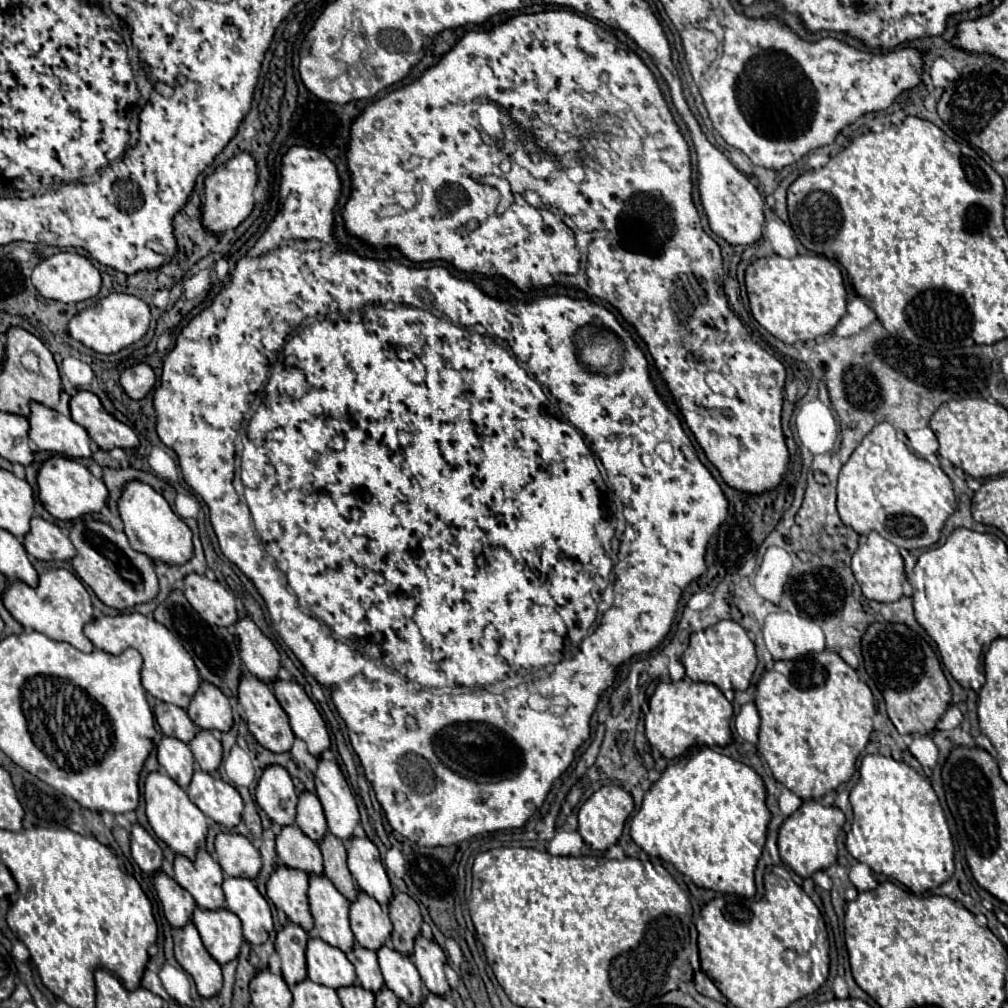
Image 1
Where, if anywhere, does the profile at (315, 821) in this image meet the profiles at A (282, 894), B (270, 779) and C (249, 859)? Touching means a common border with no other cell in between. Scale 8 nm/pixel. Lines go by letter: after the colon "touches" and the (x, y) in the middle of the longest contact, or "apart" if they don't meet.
A: apart
B: touches (296, 807)
C: apart

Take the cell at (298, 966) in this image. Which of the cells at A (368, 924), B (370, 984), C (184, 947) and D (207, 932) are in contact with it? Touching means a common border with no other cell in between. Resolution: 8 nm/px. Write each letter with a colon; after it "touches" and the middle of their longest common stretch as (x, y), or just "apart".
A: apart
B: apart
C: apart
D: apart

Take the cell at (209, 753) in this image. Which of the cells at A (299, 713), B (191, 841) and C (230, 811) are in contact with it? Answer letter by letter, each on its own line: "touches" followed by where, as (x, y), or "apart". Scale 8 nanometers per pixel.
A: apart
B: apart
C: touches (205, 771)

